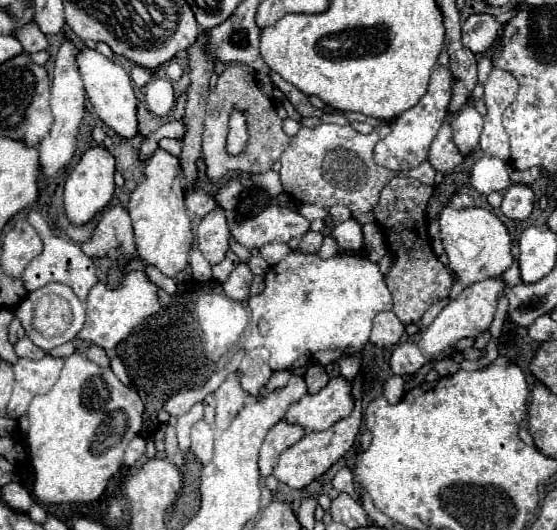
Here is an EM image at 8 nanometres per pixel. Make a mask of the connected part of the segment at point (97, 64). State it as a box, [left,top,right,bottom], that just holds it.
[75,45,137,139]

